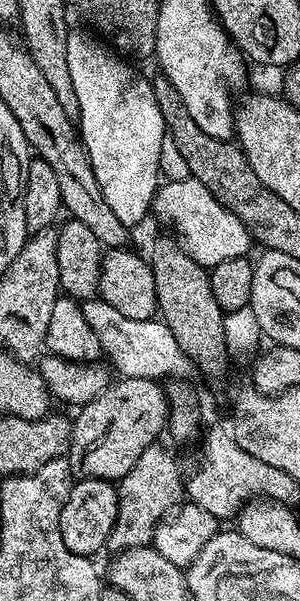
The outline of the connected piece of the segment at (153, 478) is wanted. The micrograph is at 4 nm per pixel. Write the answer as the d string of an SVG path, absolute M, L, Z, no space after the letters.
M151 443L145 454L137 458L133 470L129 470L129 474L118 481L119 513L107 539L108 549L122 550L150 545L155 535L155 526L161 517L184 499L185 480L184 477L179 477L179 464L175 461L174 454L160 444Z

